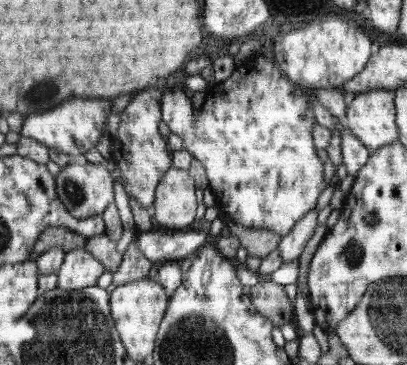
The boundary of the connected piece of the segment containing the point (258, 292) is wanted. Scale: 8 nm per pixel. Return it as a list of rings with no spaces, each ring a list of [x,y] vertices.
[[[259,281],[251,287],[250,296],[256,311],[266,316],[274,326],[295,321],[294,303],[288,298],[283,285]]]

